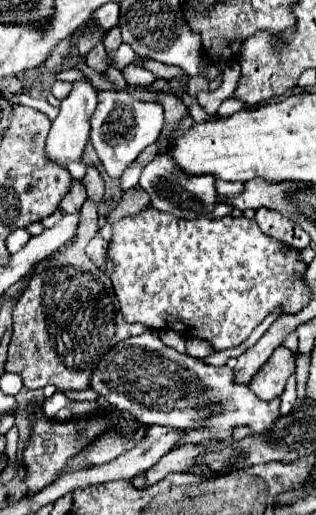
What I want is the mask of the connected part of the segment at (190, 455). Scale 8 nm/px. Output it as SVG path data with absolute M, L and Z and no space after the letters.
M207 439L203 443L197 445L181 445L177 449L173 449L171 453L167 453L153 469L147 471L147 485L153 485L157 481L161 481L167 473L209 473L209 465L205 463L205 455L207 453L215 453L223 447L221 441L217 439Z

